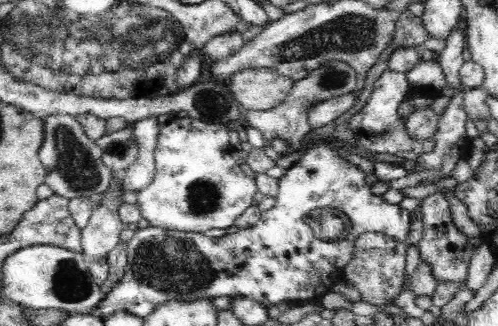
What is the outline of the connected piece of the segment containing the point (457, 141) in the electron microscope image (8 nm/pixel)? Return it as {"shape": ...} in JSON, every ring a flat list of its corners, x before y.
{"shape":[[457,93,451,96,448,106,444,112,439,116,439,123,437,131,434,133,435,146,431,152,422,154,416,162,419,166,404,178,392,180,390,187,395,190,402,190,408,187,415,187,418,184,423,184,426,181,434,181,435,183,440,180,439,177,448,178,452,176,454,167,458,164,458,160,466,160,470,154,470,139,466,135,466,111,464,111,464,103,462,100,463,93]]}

